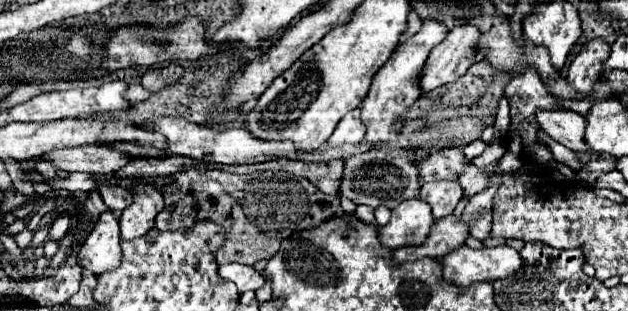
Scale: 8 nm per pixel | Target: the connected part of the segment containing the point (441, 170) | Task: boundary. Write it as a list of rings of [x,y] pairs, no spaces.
[[[447,148],[441,152],[431,154],[423,162],[415,162],[419,166],[419,182],[433,182],[433,180],[457,180],[457,174],[469,166],[465,162],[465,154],[461,148]]]

